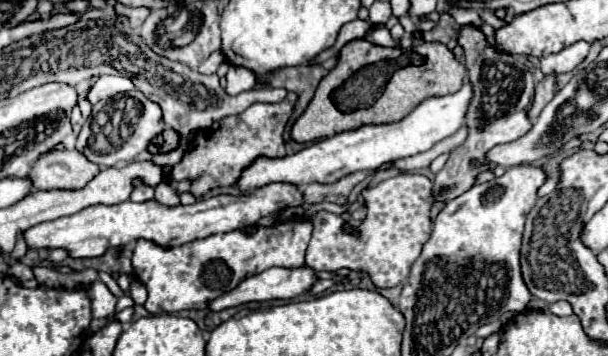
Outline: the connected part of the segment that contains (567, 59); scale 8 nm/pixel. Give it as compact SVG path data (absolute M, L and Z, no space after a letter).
M576 42L556 54L550 54L550 56L544 56L540 60L540 66L542 66L542 72L544 74L558 74L558 72L570 72L574 70L586 56L588 56L588 50L590 50L590 44L588 42Z

